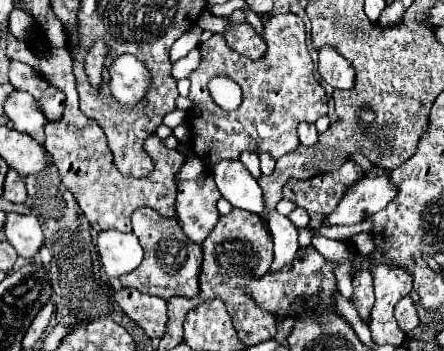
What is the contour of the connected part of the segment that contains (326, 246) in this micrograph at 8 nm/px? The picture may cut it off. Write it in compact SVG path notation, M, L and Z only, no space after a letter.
M314 235L312 237L312 245L330 261L336 261L336 277L338 277L338 291L342 297L352 299L352 277L350 277L350 269L352 269L352 257L354 251L350 249L350 245L346 241L332 241L326 239L322 235Z

